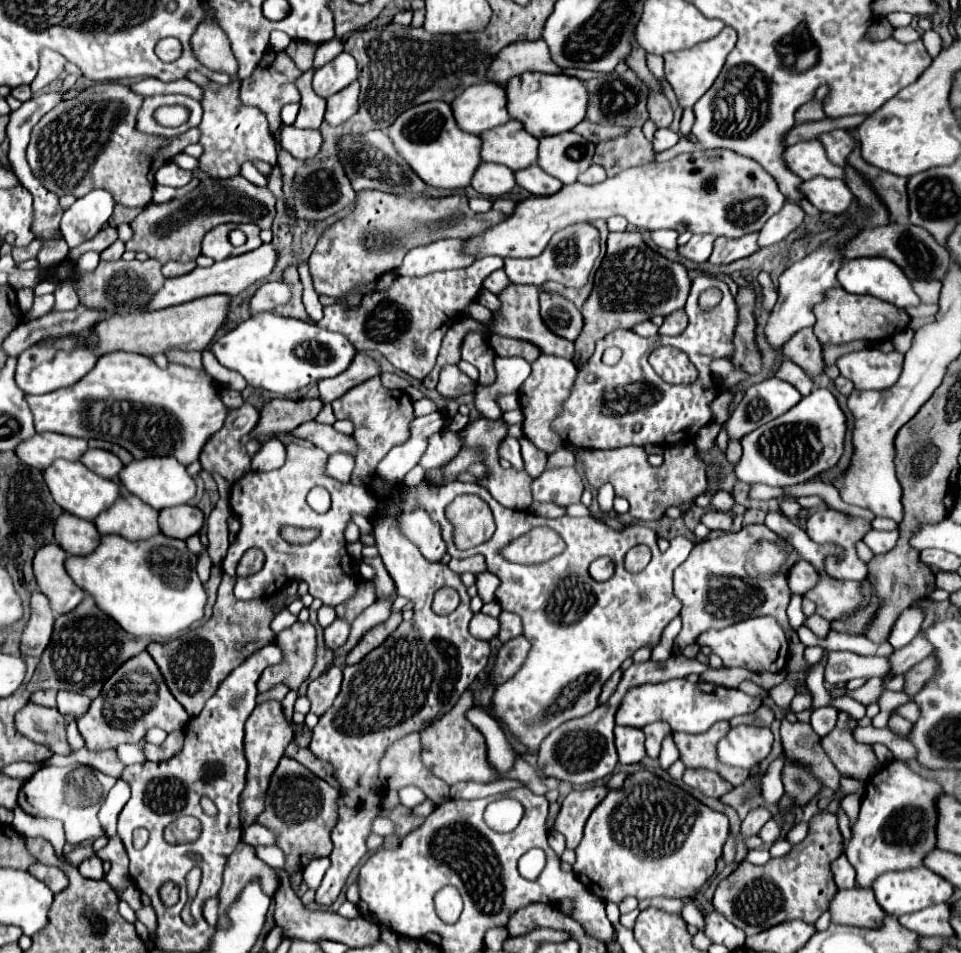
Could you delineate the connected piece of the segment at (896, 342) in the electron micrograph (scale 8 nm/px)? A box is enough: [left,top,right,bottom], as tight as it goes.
[892,329,914,353]

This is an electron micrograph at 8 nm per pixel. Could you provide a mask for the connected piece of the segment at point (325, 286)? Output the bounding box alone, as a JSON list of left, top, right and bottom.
[308,191,506,297]

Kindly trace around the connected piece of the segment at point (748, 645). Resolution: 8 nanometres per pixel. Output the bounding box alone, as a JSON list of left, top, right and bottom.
[696,617,788,673]

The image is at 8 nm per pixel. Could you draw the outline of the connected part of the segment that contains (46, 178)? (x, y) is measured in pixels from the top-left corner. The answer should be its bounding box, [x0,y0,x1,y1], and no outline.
[26,81,200,207]

